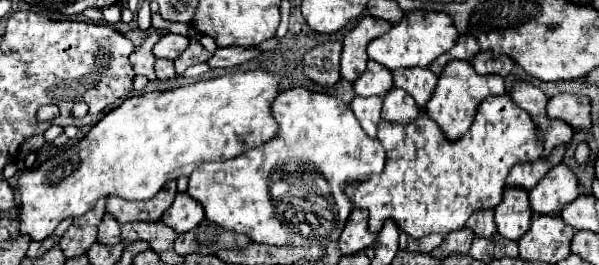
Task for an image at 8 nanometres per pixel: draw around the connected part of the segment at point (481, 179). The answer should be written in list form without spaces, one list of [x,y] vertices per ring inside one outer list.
[[[508,93],[488,97],[480,103],[472,127],[458,141],[446,139],[438,123],[420,109],[416,123],[384,123],[380,121],[378,139],[388,159],[380,175],[350,183],[346,195],[360,209],[368,209],[370,231],[378,233],[386,219],[396,219],[400,231],[410,237],[428,233],[448,235],[462,229],[468,217],[478,209],[494,209],[504,193],[504,179],[516,163],[540,157],[536,143],[536,123],[526,111],[520,111]]]

